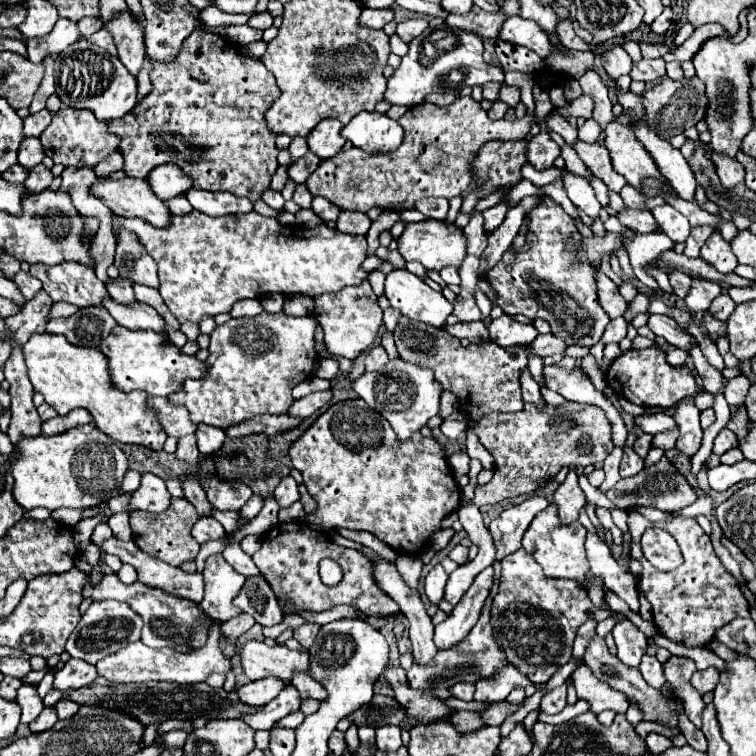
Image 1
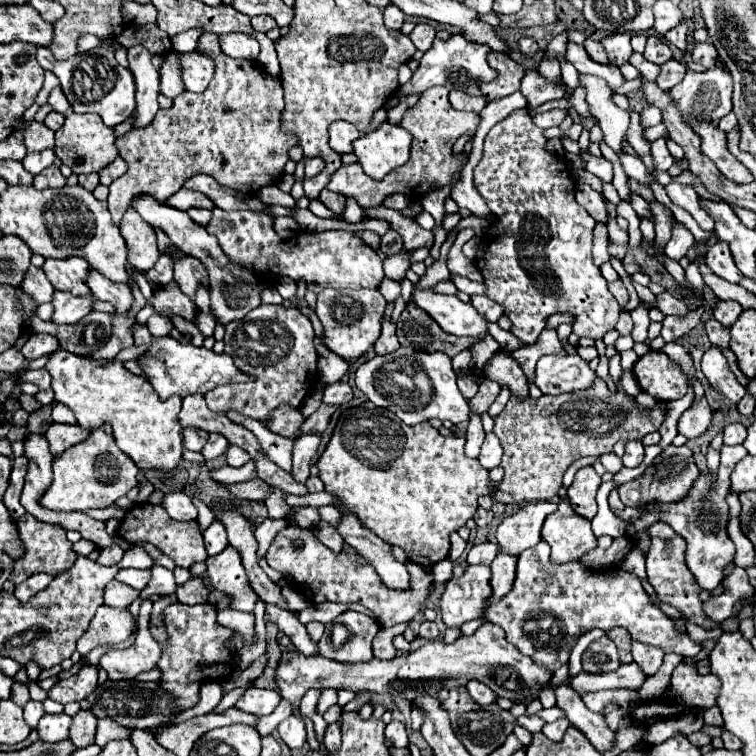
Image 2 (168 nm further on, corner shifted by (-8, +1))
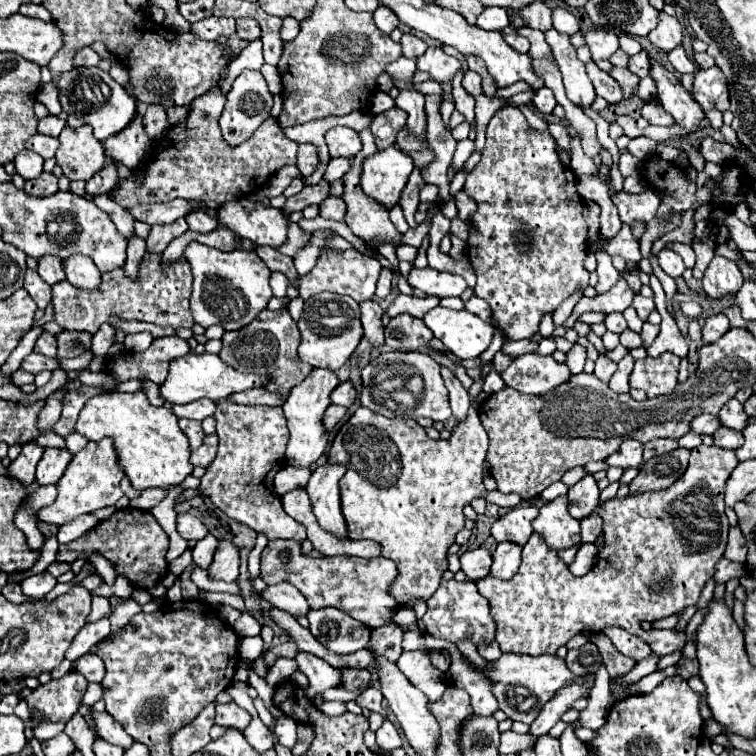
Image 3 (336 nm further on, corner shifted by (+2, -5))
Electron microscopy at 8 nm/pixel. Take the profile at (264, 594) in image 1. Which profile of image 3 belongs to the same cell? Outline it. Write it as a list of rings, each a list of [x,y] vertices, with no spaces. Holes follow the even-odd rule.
[[[300,652],[296,656],[296,662],[298,662],[298,668],[310,680],[310,686],[306,690],[310,700],[314,700],[314,694],[318,694],[318,692],[324,692],[328,688],[338,688],[340,686],[340,670],[332,668],[330,664],[326,664],[318,656],[312,656],[308,652]]]

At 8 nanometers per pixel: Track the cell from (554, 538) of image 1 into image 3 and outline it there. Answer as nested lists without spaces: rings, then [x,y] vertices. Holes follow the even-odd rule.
[[[566,496],[546,502],[532,520],[532,526],[546,538],[552,550],[564,550],[580,544],[580,522],[568,514]]]

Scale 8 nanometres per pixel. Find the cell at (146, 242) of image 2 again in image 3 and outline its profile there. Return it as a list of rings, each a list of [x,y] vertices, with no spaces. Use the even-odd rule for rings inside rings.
[[[108,194],[94,196],[92,202],[112,218],[112,222],[116,224],[116,228],[118,228],[120,234],[124,234],[126,238],[134,236],[134,218],[130,216],[130,212],[126,208],[122,208],[120,204],[116,204]]]

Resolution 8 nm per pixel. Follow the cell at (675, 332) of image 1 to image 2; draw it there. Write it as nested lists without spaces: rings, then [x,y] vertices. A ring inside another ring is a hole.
[[[710,346],[708,352],[704,352],[700,370],[704,372],[704,376],[710,382],[710,386],[714,390],[718,390],[720,394],[724,394],[730,402],[738,404],[738,400],[746,394],[744,386],[736,380],[736,376],[732,374],[724,354],[716,346]]]

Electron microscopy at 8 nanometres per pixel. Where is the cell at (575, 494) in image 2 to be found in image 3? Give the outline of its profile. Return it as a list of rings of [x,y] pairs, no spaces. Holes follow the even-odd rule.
[[[584,476],[578,484],[574,484],[568,490],[568,512],[576,518],[582,520],[594,512],[594,508],[600,502],[600,490],[596,486],[596,480],[592,476]]]

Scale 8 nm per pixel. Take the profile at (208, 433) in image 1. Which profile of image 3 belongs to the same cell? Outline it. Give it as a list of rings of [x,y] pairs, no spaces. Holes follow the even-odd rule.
[[[210,434],[204,438],[204,444],[192,452],[192,458],[190,462],[194,466],[202,466],[202,468],[208,468],[208,464],[212,464],[214,456],[216,456],[216,448],[218,448],[218,436],[216,434]]]

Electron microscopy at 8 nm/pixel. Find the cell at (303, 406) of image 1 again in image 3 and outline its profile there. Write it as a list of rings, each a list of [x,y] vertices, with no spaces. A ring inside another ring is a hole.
[[[342,382],[334,392],[332,392],[332,404],[340,404],[340,406],[352,406],[352,402],[356,400],[356,390],[354,384]]]

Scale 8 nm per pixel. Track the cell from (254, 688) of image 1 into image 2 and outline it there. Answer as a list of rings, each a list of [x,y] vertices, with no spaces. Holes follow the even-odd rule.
[[[250,686],[242,694],[242,698],[236,702],[236,708],[244,710],[244,712],[250,712],[250,714],[256,714],[256,716],[264,716],[264,714],[274,712],[274,708],[278,706],[280,700],[282,700],[280,694],[272,688]]]

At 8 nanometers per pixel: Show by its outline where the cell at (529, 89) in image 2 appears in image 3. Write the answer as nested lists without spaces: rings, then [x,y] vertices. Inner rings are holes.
[[[550,88],[536,90],[536,96],[534,96],[532,102],[534,102],[536,110],[542,112],[542,114],[552,114],[552,110],[556,108],[556,98],[554,98],[554,94],[552,94]]]

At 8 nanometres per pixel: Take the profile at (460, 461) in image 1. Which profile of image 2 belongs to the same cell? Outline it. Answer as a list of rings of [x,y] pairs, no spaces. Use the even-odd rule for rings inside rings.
[[[472,414],[470,422],[468,422],[468,430],[466,430],[466,456],[478,458],[482,442],[484,442],[484,430],[480,424],[480,416]]]

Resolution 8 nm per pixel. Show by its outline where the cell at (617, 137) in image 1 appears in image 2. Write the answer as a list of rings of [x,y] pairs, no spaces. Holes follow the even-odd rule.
[[[580,74],[580,84],[586,88],[586,102],[590,106],[590,112],[594,114],[594,118],[598,118],[600,128],[604,132],[604,142],[616,152],[616,154],[624,154],[624,138],[626,138],[626,130],[628,130],[628,112],[618,108],[610,94],[612,90],[606,86],[606,82],[602,82],[602,78],[598,76],[584,76]]]

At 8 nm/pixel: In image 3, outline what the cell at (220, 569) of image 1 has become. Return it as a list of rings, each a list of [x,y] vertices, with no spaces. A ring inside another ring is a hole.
[[[220,540],[218,550],[214,554],[214,562],[208,568],[208,574],[212,580],[234,582],[240,574],[240,550],[232,542]]]

